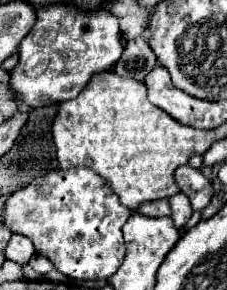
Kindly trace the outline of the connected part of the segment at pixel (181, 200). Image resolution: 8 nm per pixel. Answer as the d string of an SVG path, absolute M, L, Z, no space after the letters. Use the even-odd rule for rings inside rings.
M177 193L177 195L169 197L169 205L171 205L173 223L175 223L177 229L181 229L187 223L187 219L191 217L191 213L193 213L191 203L189 203L189 199L183 193Z

